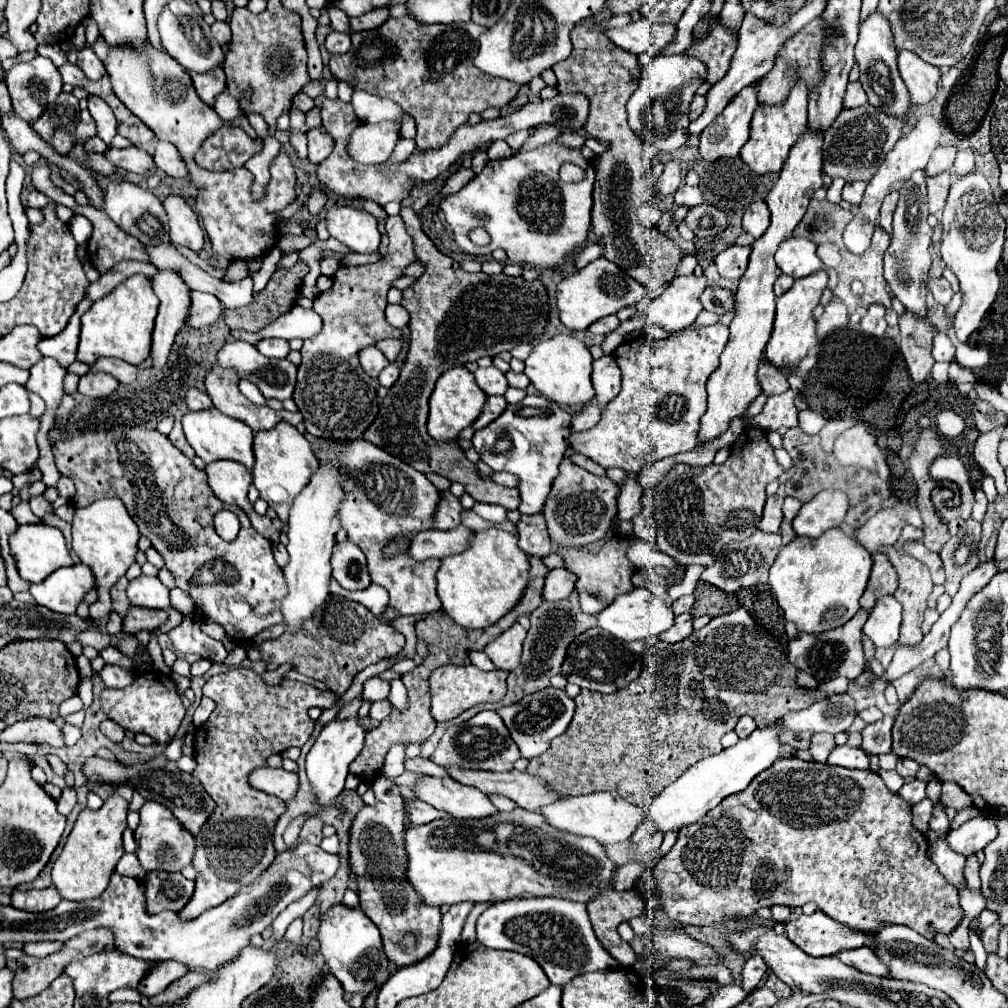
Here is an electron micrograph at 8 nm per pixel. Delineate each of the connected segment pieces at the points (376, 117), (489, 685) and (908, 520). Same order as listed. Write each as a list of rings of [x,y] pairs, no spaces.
[[[354,92],[352,106],[354,106],[356,116],[366,124],[378,124],[378,122],[402,124],[404,120],[404,110],[398,108],[396,102],[366,94],[366,92]]]
[[[440,666],[430,676],[430,692],[432,692],[432,716],[436,722],[452,720],[460,716],[464,710],[468,710],[474,704],[480,702],[498,702],[506,694],[506,678],[508,672],[504,670],[492,670],[484,672],[476,666]]]
[[[898,502],[894,508],[880,510],[878,514],[874,514],[862,528],[856,530],[856,538],[870,552],[878,552],[882,546],[896,544],[896,540],[900,538],[900,530],[906,524],[920,528],[922,518],[914,506]]]

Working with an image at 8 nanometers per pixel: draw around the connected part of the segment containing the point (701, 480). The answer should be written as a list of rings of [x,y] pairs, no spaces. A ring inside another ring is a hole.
[[[746,428],[732,446],[730,458],[720,466],[674,466],[674,470],[658,484],[654,498],[658,550],[686,566],[714,564],[718,548],[728,542],[744,540],[756,532],[766,500],[764,488],[770,480],[782,476],[782,472],[784,468],[776,462],[766,432],[758,428]]]

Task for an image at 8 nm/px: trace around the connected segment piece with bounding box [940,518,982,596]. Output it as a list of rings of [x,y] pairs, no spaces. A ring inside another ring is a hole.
[[[968,518],[962,528],[952,536],[940,550],[940,558],[946,570],[946,594],[954,596],[966,574],[978,566],[978,542],[982,534],[982,524]]]

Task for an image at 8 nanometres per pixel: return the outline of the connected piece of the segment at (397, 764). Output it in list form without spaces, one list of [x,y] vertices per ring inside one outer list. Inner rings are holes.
[[[400,742],[400,744],[394,744],[394,746],[388,750],[386,758],[384,758],[382,776],[386,776],[386,778],[400,776],[400,774],[404,772],[404,764],[402,764],[404,754],[406,754],[406,744],[402,744],[402,742]]]

